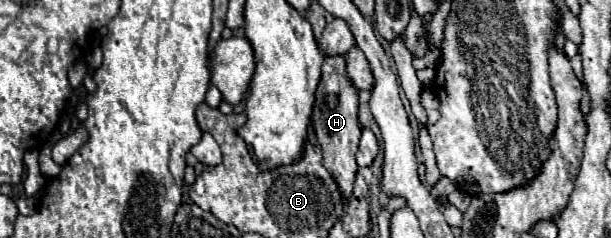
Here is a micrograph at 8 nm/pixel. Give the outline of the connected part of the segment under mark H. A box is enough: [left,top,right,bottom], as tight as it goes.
[313,56,361,200]

